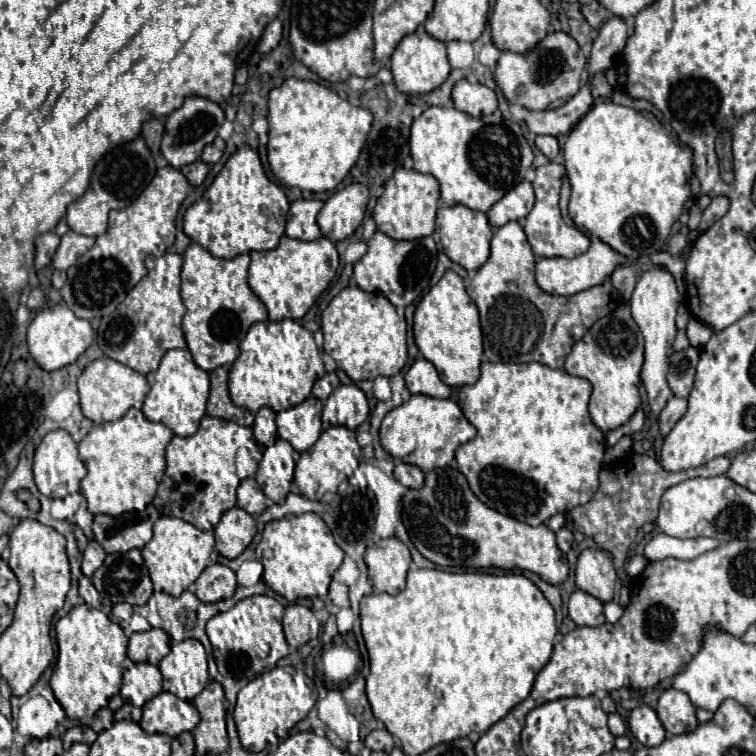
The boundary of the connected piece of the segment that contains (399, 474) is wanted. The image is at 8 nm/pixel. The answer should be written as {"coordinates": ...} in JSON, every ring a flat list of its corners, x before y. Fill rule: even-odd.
{"coordinates":[[398,463,394,467,394,477,408,489,420,489,420,485,424,485,424,473,416,465]]}

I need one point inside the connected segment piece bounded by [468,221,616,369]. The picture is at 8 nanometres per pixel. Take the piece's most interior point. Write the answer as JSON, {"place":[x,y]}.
{"place":[521,323]}

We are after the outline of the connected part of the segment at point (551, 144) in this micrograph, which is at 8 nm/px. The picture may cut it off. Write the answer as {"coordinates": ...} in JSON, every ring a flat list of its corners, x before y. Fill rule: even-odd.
{"coordinates":[[538,135,536,137,536,147,552,161,558,151,560,151,560,143,558,143,558,137,552,137,552,135]]}

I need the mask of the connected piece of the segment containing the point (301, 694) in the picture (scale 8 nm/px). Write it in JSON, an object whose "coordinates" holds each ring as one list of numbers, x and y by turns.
{"coordinates":[[274,667,258,675,244,689,240,689,234,707,234,721,240,743,244,749,254,753,262,751,268,745,278,745,288,737,288,731,308,715,314,703,316,689,304,671,294,667]]}

